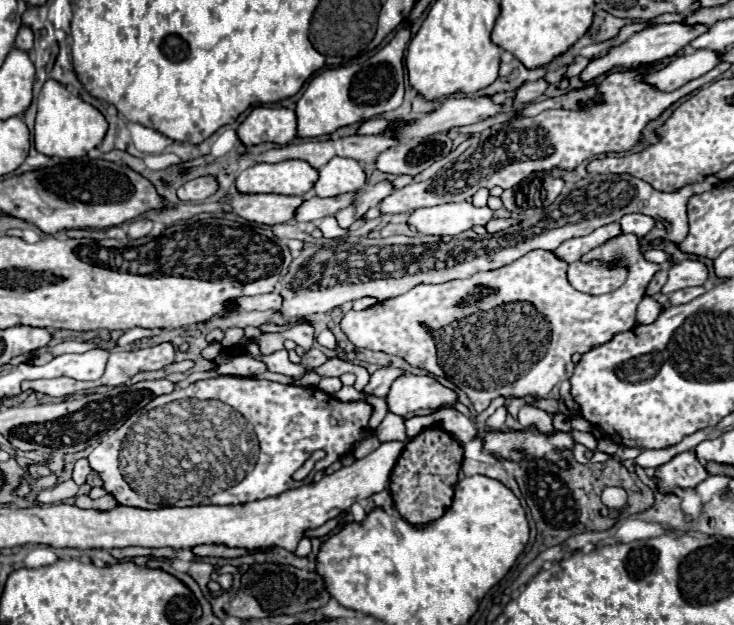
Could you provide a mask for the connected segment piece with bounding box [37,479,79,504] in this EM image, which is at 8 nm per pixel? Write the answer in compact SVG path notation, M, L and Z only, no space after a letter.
M72 480L56 485L52 489L43 490L37 496L37 501L42 504L54 504L64 499L76 496L79 486Z

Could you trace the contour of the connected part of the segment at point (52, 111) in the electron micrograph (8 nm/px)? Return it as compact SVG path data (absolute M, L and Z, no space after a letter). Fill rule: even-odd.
M52 78L44 82L38 96L38 114L34 128L34 146L38 152L60 158L82 158L102 142L106 130L108 122L98 108L78 96L72 96L60 82Z

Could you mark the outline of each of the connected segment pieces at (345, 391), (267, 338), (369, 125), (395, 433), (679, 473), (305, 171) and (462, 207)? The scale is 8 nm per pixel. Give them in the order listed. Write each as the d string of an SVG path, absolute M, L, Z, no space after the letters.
M344 386L344 388L336 394L336 398L342 400L342 402L354 402L354 400L364 400L364 402L366 402L366 396L364 396L362 392L354 390L352 386Z
M262 334L260 338L254 338L256 344L260 344L260 352L262 354L272 354L276 350L280 350L280 334Z
M372 118L372 120L364 120L364 122L360 122L360 126L358 126L358 130L356 130L356 134L376 134L376 132L384 132L384 128L388 126L390 122L386 122L386 120L382 120L382 118Z
M386 414L380 428L378 428L378 438L380 442L400 441L406 442L406 430L404 430L404 420L400 416L392 416L392 414Z
M694 450L674 456L670 462L660 466L656 474L656 482L662 492L670 492L674 486L696 488L706 478L708 478L708 472L702 466L702 462L696 458Z
M284 160L278 164L254 164L240 172L238 192L302 196L314 188L318 170L306 160Z
M470 202L458 204L440 204L430 208L418 208L408 218L408 224L414 226L420 234L434 236L456 236L472 226L486 226L492 220L492 210L488 206L476 208Z

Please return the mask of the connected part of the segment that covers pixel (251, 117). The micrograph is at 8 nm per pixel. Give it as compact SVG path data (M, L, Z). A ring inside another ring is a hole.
M256 106L238 126L244 146L260 142L288 144L296 136L296 114L284 106Z

